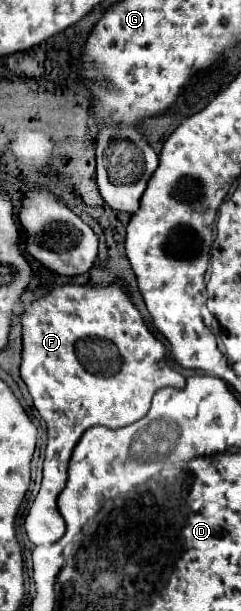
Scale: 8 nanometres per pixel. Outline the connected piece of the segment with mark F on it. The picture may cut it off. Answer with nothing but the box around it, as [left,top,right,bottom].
[21,284,185,546]

